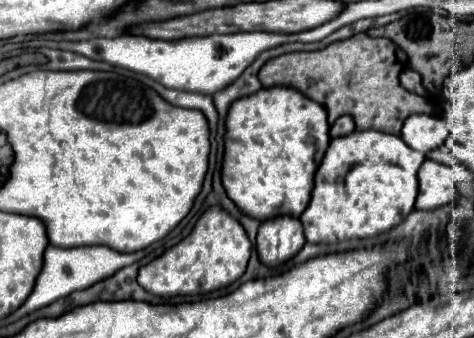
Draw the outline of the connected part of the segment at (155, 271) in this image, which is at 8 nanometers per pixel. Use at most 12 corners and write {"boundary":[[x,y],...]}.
{"boundary":[[220,206],[140,268],[156,296],[230,286],[250,240]]}

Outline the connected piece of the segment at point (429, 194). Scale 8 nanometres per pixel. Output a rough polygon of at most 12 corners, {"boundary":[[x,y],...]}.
{"boundary":[[426,160],[418,172],[418,210],[454,202],[446,164]]}

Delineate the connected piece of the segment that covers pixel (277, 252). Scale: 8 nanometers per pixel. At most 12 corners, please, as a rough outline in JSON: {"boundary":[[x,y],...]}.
{"boundary":[[298,218],[262,222],[258,258],[276,268],[304,246]]}

